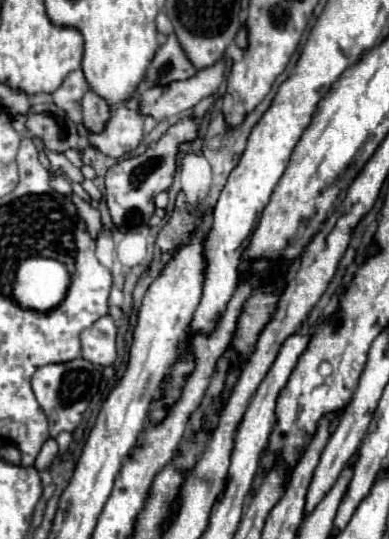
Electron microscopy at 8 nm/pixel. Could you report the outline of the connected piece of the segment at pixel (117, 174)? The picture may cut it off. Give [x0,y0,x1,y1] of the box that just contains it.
[105,114,199,232]

